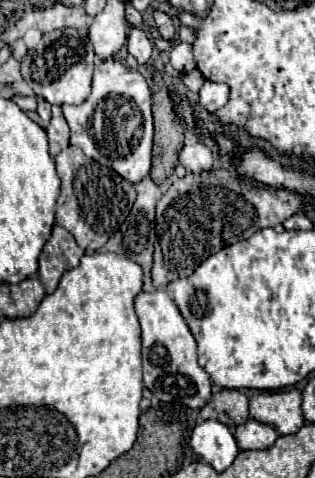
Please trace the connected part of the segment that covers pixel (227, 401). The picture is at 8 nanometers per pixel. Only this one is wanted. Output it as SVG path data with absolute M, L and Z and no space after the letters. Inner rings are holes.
M222 389L220 393L214 393L200 409L200 417L218 419L234 429L236 425L248 421L248 397L236 389Z

